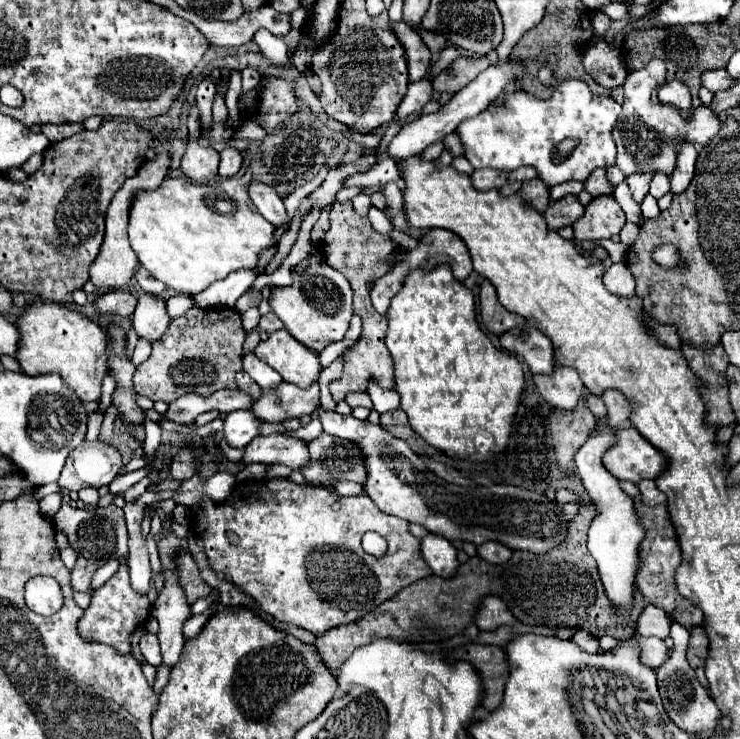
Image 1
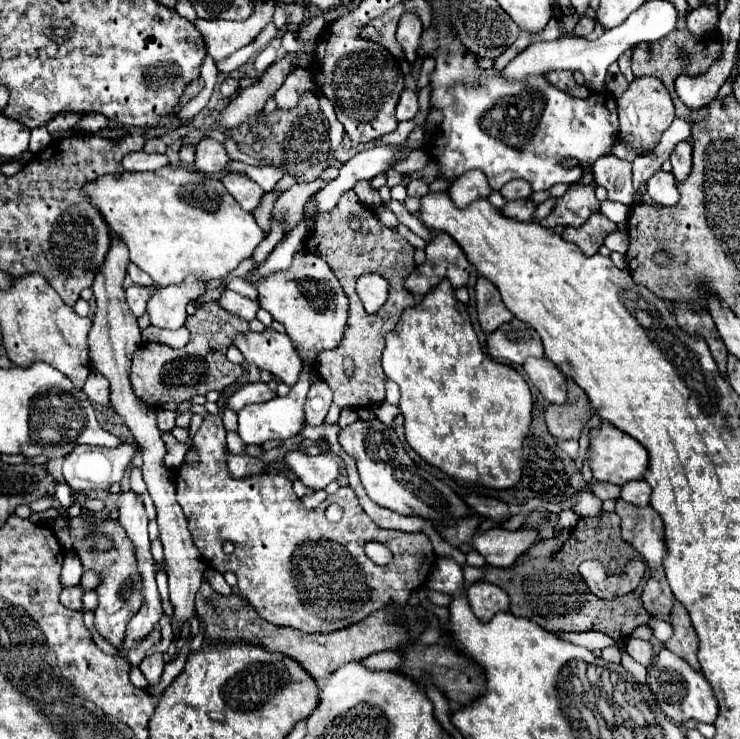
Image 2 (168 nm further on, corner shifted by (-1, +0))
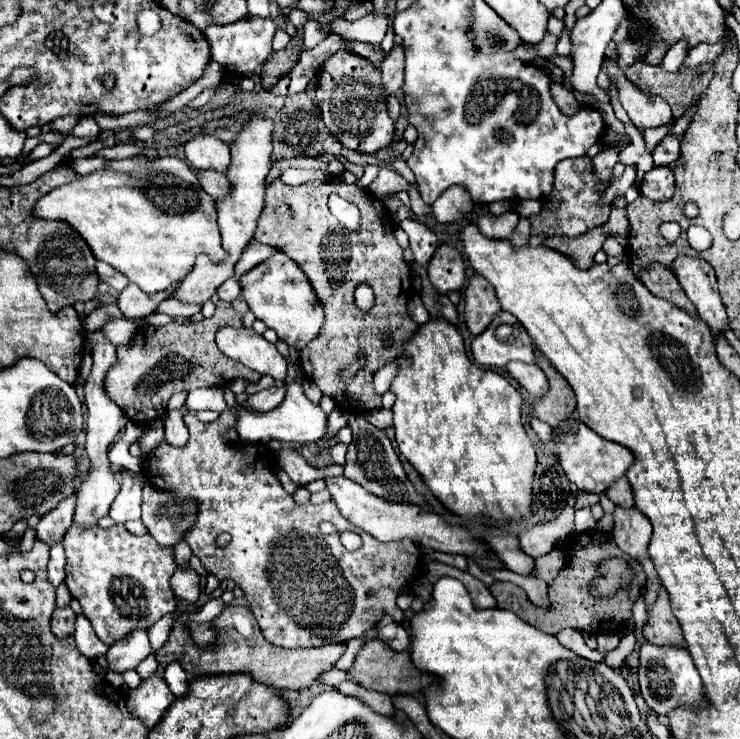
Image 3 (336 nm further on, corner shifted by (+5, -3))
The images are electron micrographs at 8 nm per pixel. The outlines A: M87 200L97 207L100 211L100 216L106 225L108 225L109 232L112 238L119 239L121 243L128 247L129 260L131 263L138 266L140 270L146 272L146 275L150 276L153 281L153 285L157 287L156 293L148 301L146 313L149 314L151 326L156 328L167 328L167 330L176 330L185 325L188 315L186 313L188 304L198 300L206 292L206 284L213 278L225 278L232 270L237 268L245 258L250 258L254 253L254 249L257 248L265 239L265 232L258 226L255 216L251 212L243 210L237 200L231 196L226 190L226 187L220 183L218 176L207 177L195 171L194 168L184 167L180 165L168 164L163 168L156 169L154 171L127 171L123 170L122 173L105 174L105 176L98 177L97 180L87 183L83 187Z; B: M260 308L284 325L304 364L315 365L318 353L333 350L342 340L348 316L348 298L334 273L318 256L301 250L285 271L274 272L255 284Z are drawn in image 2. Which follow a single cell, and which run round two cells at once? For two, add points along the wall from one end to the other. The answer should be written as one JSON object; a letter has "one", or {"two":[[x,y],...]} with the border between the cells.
{"A":{"two":[[207,281],[190,275],[179,283],[172,283],[157,288]]},"B":"one"}

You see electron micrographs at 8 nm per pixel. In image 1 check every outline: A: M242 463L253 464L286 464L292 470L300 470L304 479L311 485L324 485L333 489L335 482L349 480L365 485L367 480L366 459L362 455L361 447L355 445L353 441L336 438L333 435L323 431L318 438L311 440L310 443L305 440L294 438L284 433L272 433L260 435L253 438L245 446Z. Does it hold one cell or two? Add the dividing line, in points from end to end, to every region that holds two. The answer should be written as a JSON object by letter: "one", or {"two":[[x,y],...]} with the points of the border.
{"A":{"two":[[308,443],[308,462],[300,469]]}}

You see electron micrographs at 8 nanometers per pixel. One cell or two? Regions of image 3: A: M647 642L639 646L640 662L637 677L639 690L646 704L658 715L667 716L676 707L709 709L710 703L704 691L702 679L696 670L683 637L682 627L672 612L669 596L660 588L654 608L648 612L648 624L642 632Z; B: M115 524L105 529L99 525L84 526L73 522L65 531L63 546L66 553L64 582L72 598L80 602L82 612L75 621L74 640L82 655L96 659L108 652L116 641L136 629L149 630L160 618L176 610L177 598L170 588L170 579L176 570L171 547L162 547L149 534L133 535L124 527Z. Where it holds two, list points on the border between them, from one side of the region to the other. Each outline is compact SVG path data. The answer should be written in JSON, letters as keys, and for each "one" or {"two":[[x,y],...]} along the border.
{"A":{"two":[[647,642],[660,646],[670,645],[686,648]]},"B":{"two":[[82,611],[91,624],[95,635],[108,647]]}}

